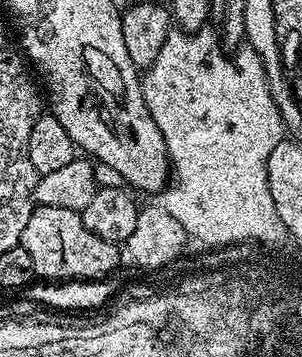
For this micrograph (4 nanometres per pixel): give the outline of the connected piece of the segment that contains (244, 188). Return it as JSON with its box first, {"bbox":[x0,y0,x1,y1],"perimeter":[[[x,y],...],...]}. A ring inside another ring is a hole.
{"bbox":[140,25,286,249],"perimeter":[[[205,25],[199,31],[172,29],[169,30],[158,57],[154,57],[152,66],[143,72],[140,84],[141,100],[146,105],[148,114],[152,116],[154,125],[158,125],[158,129],[164,135],[166,149],[168,150],[172,184],[165,186],[164,190],[159,192],[159,206],[164,207],[166,213],[170,213],[170,217],[175,217],[182,225],[182,229],[186,229],[189,240],[196,242],[197,239],[198,242],[205,243],[206,246],[204,247],[208,249],[221,249],[230,247],[233,244],[243,244],[245,241],[249,241],[248,239],[253,244],[258,242],[278,242],[283,240],[286,235],[282,221],[274,209],[274,197],[270,197],[270,185],[266,173],[266,165],[270,153],[274,153],[274,145],[285,142],[286,139],[286,135],[284,135],[286,134],[286,128],[282,121],[282,113],[278,109],[278,105],[274,105],[274,97],[270,93],[270,85],[264,72],[264,66],[255,49],[247,45],[235,48],[236,63],[234,60],[228,59],[228,55],[229,52],[220,44],[220,39],[211,26]]]}

